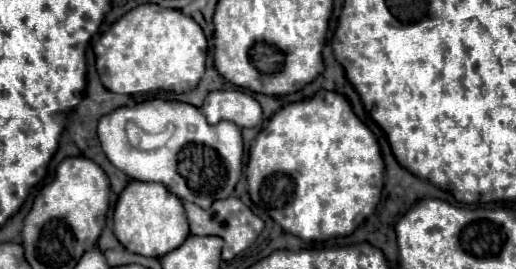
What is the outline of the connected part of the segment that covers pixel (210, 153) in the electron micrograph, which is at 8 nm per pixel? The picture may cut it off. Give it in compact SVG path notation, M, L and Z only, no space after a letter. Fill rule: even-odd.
M150 99L133 106L118 107L100 117L98 139L102 151L114 167L124 171L130 179L164 183L174 195L194 201L208 209L214 201L232 195L242 173L242 133L232 121L218 121L210 125L202 111L178 99ZM136 123L146 133L162 133L170 125L170 137L164 147L154 151L140 151L126 139L126 125Z

